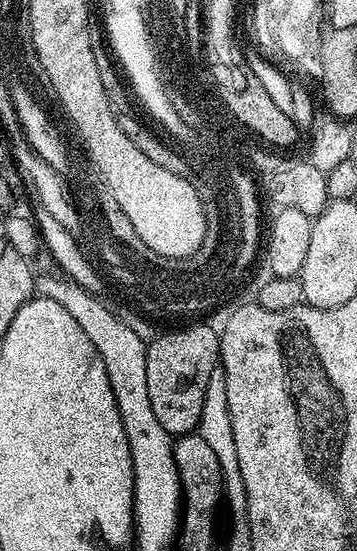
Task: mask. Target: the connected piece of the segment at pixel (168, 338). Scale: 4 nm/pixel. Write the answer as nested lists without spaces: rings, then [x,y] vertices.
[[[190,322],[187,328],[166,332],[146,345],[148,362],[148,398],[160,426],[168,430],[171,438],[191,435],[200,422],[204,410],[204,394],[208,378],[220,364],[220,336],[206,324]]]

